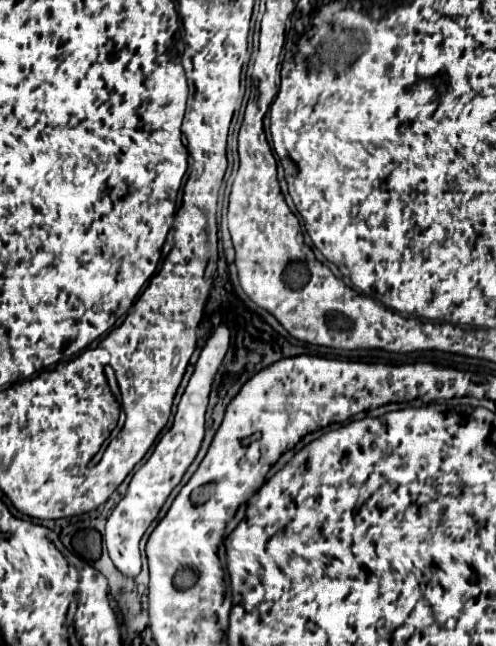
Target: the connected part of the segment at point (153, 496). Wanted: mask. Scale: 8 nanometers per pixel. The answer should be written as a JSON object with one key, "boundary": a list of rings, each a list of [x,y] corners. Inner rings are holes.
{"boundary":[[[219,326],[201,350],[197,368],[189,380],[189,386],[187,386],[179,406],[177,406],[177,414],[175,414],[171,430],[167,434],[163,434],[163,438],[157,442],[147,464],[143,464],[135,472],[135,476],[127,488],[125,498],[115,506],[113,514],[107,520],[105,544],[107,544],[109,556],[111,556],[113,564],[121,570],[121,574],[125,574],[129,578],[137,576],[141,570],[141,554],[139,554],[141,536],[145,534],[149,524],[157,518],[167,496],[181,482],[183,474],[187,472],[187,468],[191,466],[191,462],[195,460],[195,456],[201,448],[203,434],[205,434],[205,410],[207,410],[207,402],[209,402],[211,384],[213,384],[213,378],[217,374],[217,368],[221,366],[221,362],[225,358],[227,348],[229,348],[229,330],[227,330],[227,326]],[[117,540],[119,540],[119,548],[117,548]]]}

